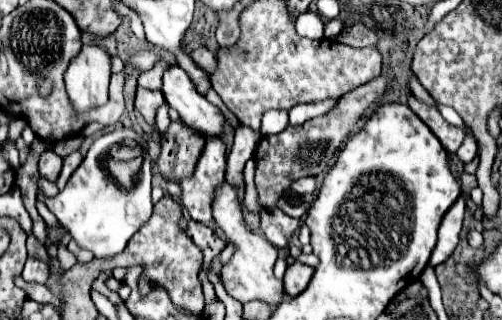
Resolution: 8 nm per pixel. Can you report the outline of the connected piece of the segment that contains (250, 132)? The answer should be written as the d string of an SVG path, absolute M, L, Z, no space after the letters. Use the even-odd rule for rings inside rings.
M239 125L235 129L235 143L227 155L227 181L239 187L239 199L243 199L243 165L255 155L255 145L259 143L259 131Z

